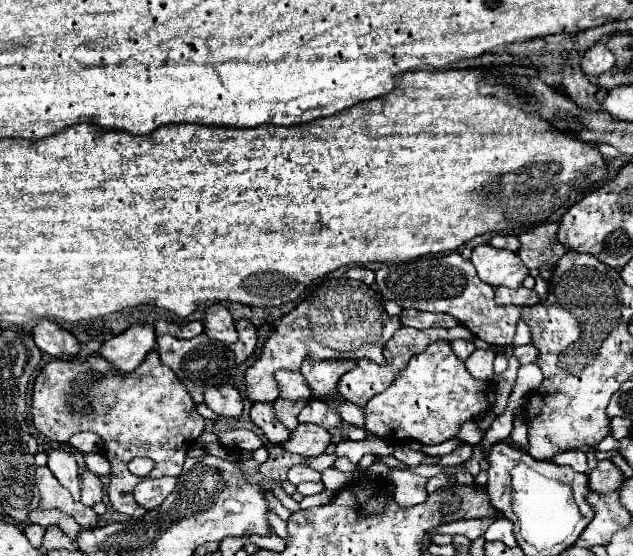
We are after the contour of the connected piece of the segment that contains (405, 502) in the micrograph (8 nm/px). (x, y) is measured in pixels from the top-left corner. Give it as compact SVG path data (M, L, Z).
M386 468L386 476L394 480L396 490L394 498L396 504L402 508L410 508L416 504L426 502L426 478L410 472L410 470L400 470L400 468Z

